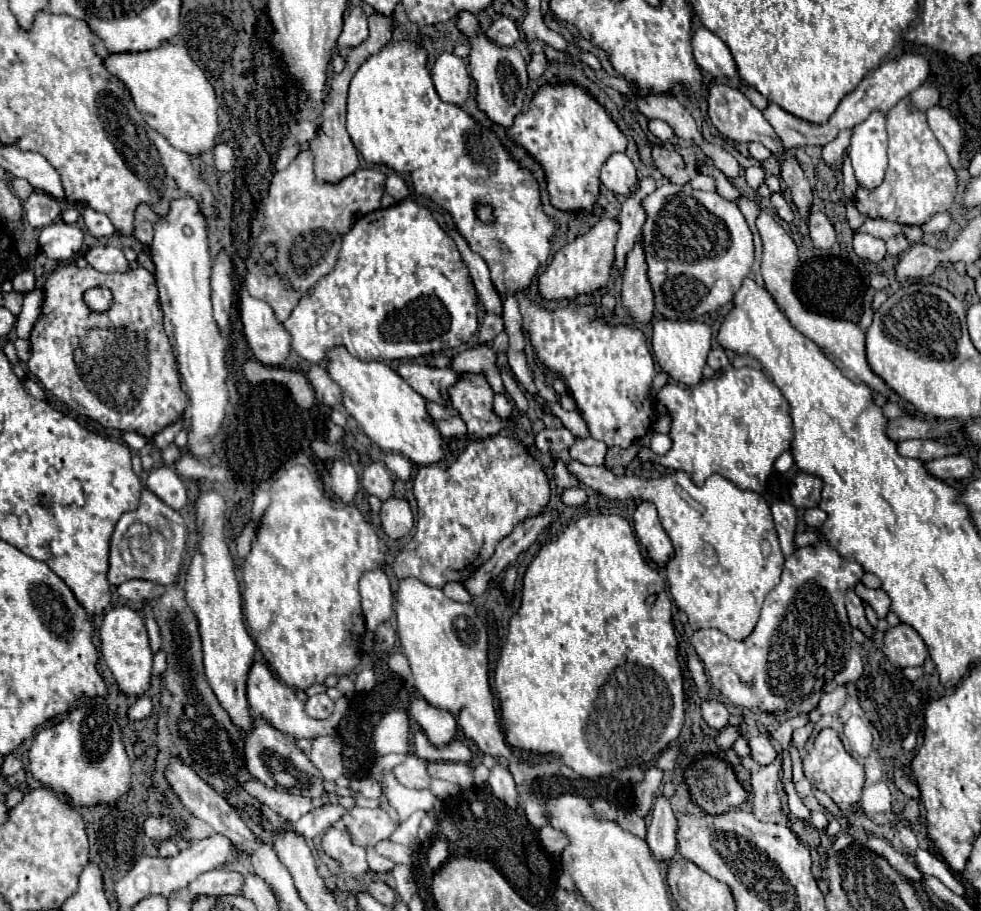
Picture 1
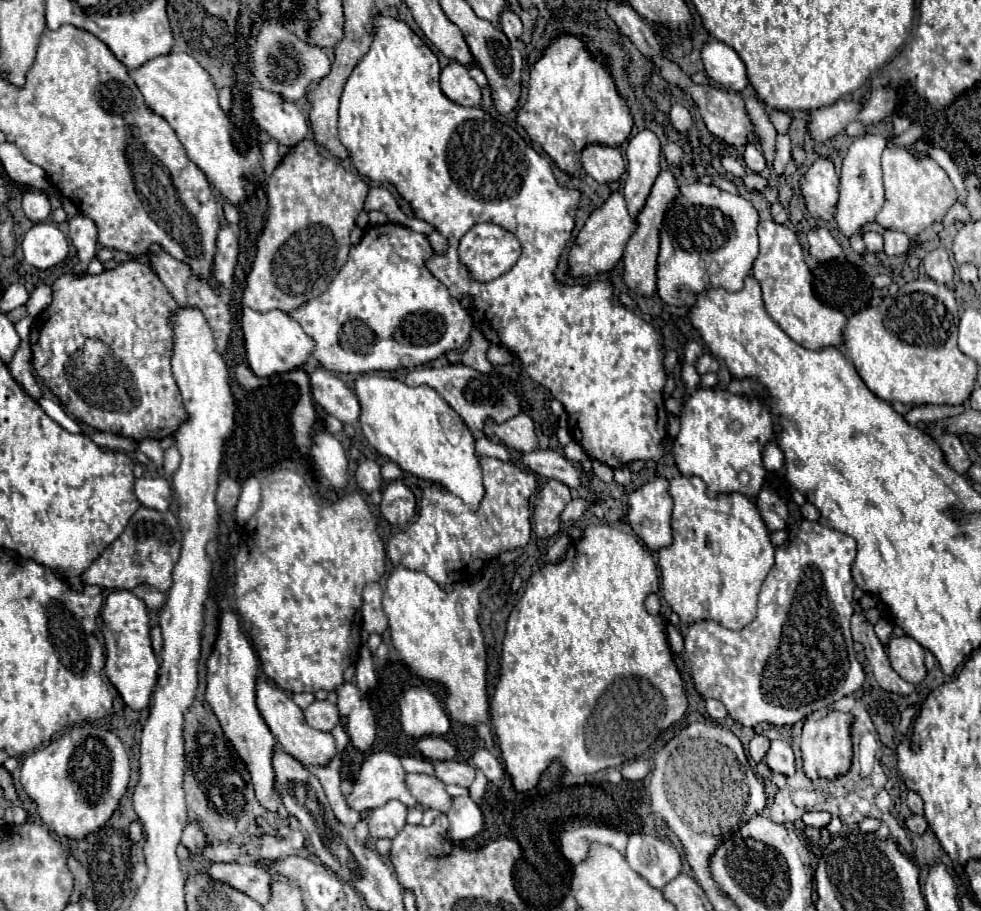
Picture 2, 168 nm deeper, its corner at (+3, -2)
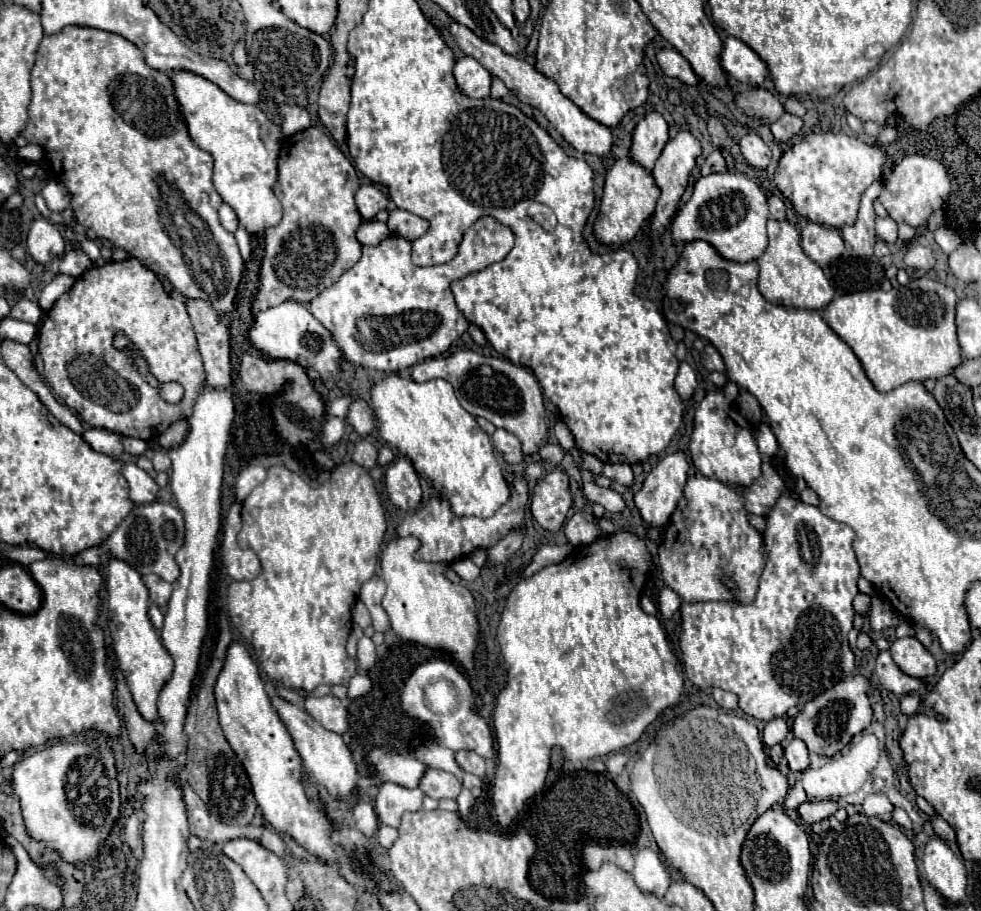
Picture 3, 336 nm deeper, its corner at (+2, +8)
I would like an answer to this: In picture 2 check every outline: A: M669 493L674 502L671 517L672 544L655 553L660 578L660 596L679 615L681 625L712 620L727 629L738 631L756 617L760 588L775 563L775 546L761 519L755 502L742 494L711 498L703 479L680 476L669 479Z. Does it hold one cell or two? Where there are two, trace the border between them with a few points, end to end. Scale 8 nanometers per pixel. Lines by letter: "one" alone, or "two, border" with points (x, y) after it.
A: one

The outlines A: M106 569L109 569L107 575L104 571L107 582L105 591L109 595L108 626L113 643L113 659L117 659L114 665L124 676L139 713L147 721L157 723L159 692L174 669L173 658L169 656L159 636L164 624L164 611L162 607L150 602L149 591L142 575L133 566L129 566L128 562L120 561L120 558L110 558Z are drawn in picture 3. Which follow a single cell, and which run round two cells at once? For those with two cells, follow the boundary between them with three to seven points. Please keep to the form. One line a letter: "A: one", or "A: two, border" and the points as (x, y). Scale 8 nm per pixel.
A: two, border (151, 603), (147, 607), (147, 614), (150, 623), (158, 633)

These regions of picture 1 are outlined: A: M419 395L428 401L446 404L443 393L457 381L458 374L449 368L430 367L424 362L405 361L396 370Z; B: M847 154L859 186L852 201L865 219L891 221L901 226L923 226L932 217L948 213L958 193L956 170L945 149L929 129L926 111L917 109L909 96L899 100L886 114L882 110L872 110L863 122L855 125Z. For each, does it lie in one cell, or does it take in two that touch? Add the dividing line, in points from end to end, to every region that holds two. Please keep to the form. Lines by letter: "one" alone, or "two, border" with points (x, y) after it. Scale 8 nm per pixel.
A: one
B: two, border (886, 114), (887, 163), (883, 178), (872, 188), (858, 188)

